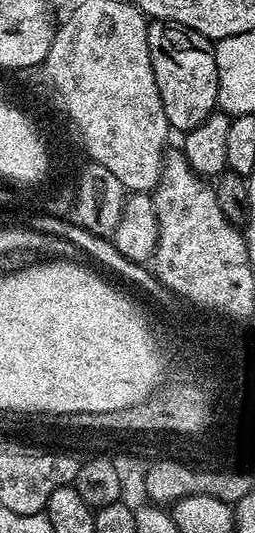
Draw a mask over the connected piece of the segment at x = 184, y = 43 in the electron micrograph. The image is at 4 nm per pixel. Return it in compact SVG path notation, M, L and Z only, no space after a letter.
M168 19L148 22L147 40L149 61L153 65L157 89L161 93L161 105L165 105L165 117L176 132L192 131L216 110L219 102L217 61L212 40Z

